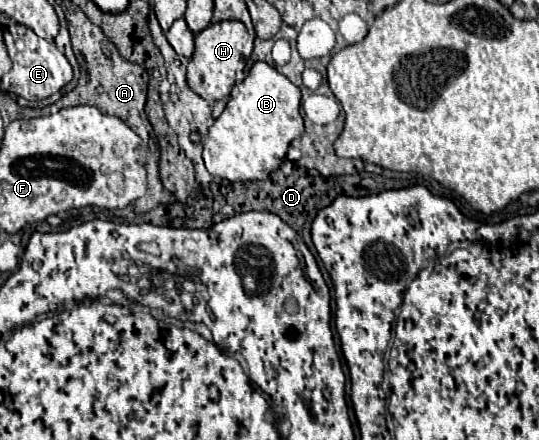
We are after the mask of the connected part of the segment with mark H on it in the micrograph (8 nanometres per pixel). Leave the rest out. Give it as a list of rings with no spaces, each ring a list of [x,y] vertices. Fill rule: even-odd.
[[[221,21],[209,25],[195,35],[195,53],[187,65],[187,85],[207,101],[227,99],[235,83],[237,69],[245,67],[245,59],[253,51],[253,39],[249,37],[241,21]]]

